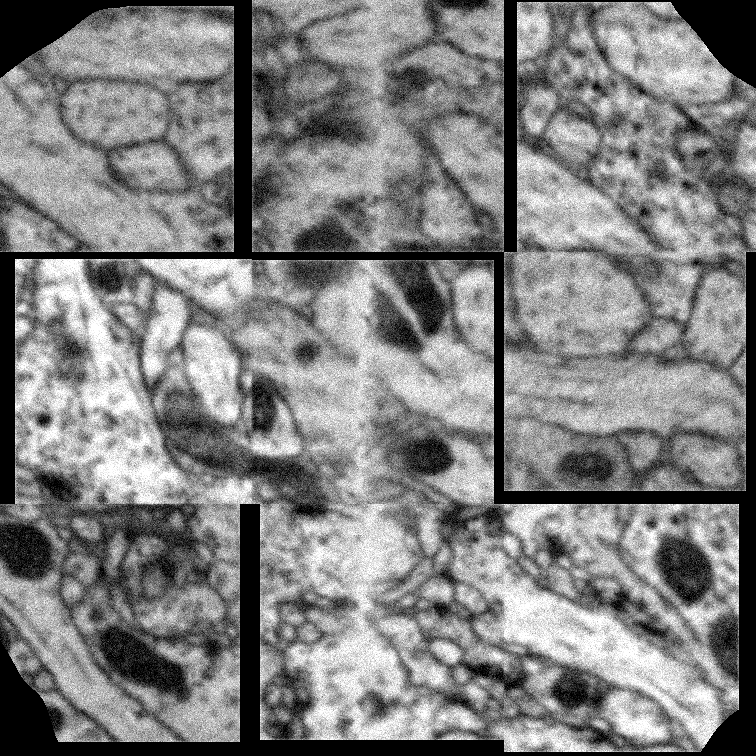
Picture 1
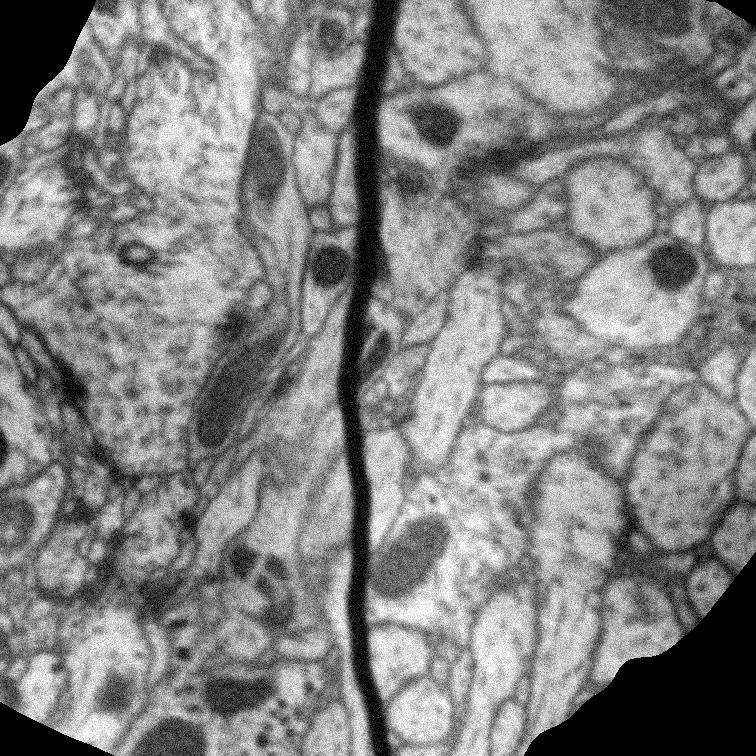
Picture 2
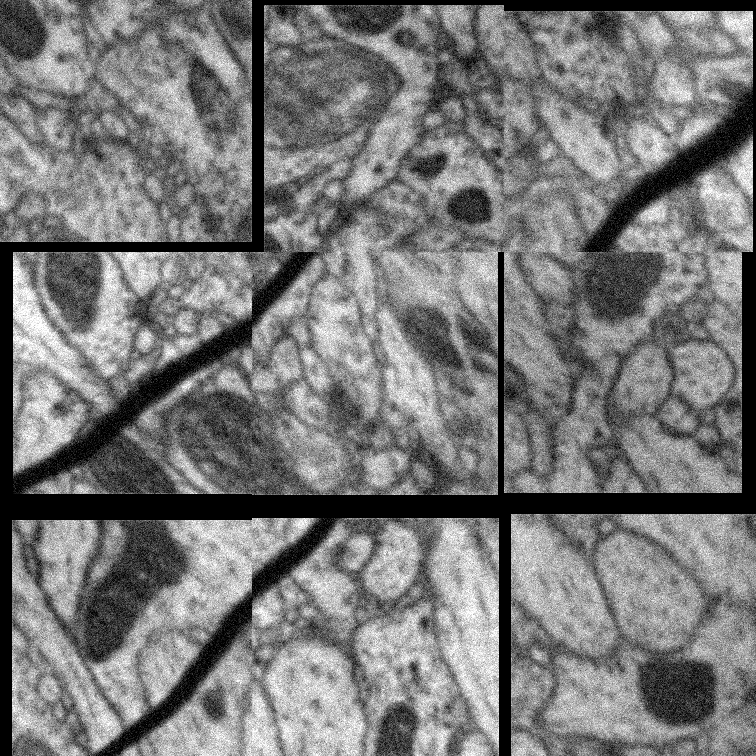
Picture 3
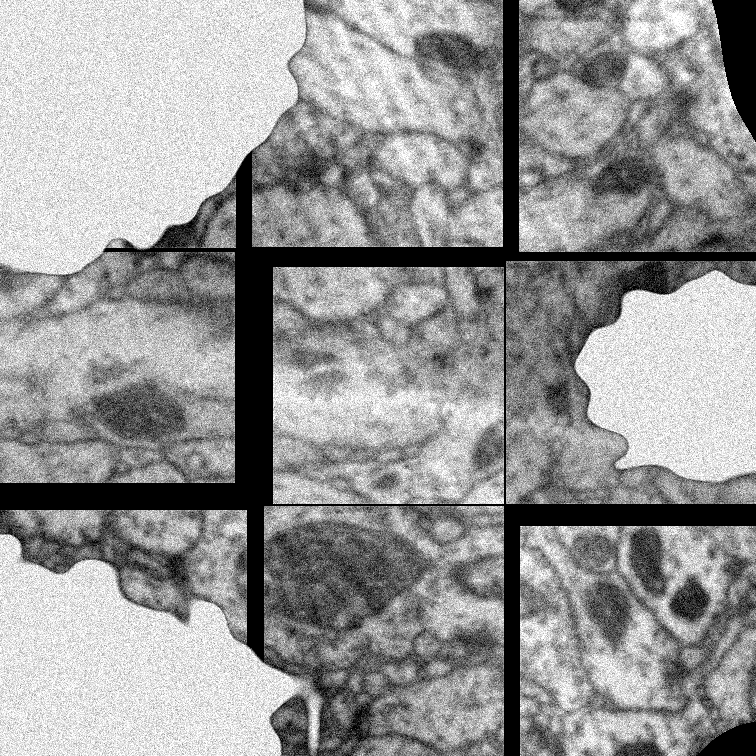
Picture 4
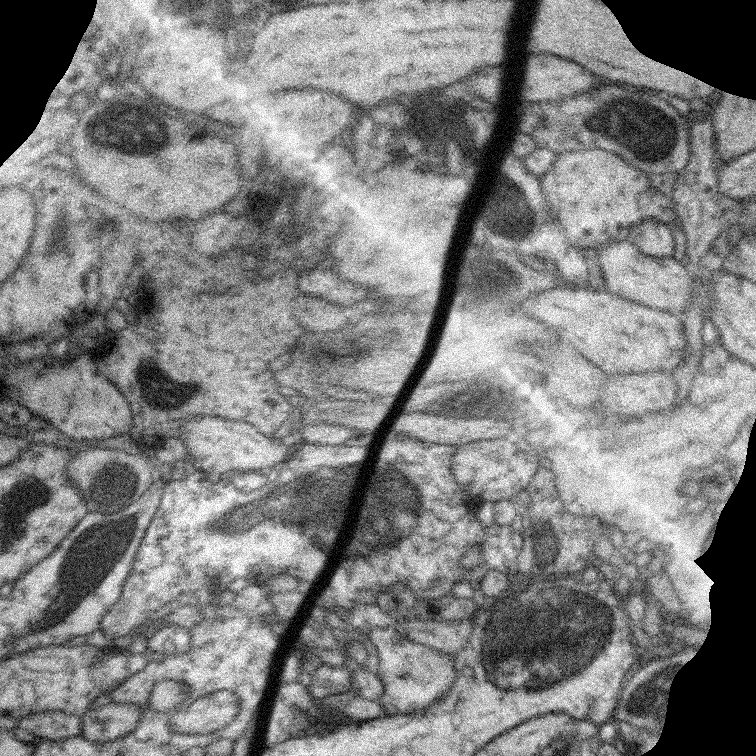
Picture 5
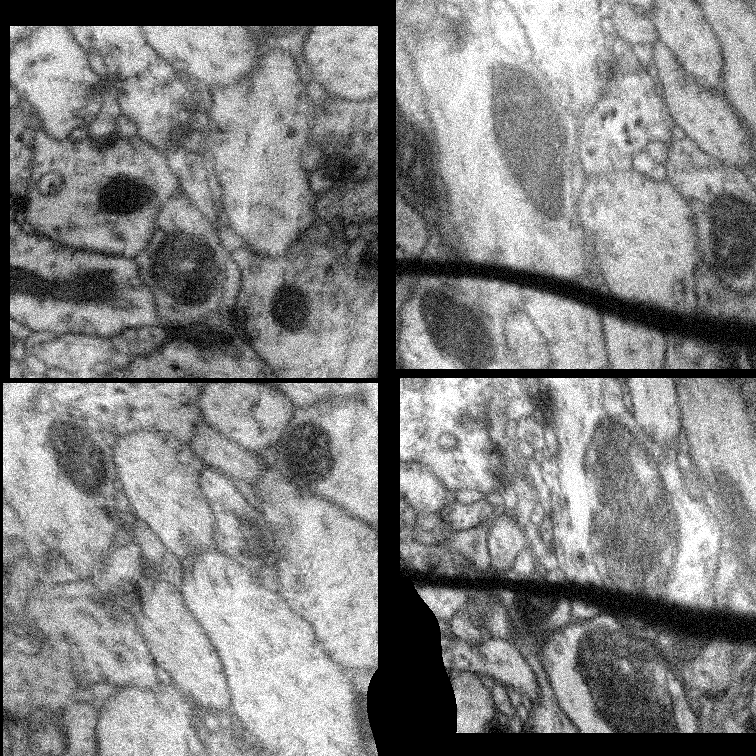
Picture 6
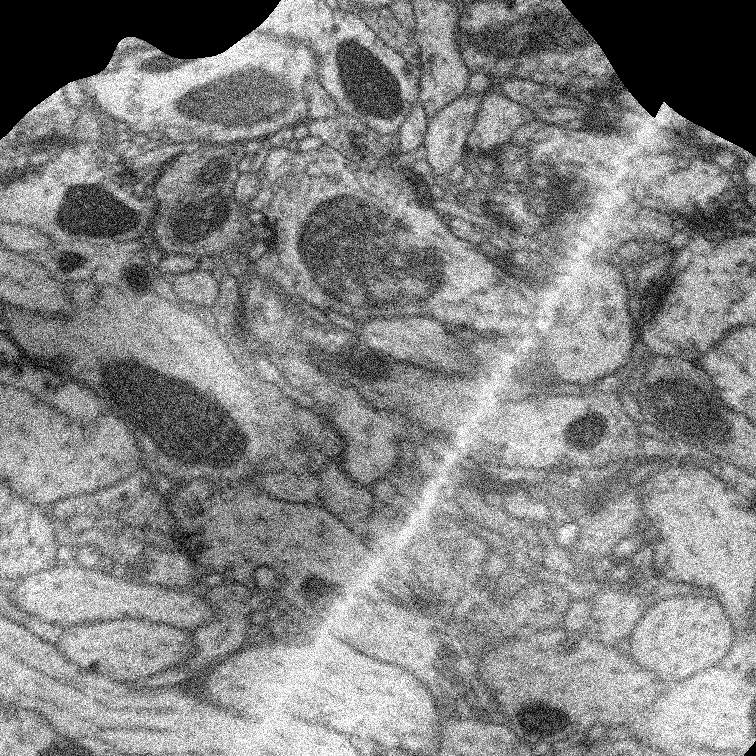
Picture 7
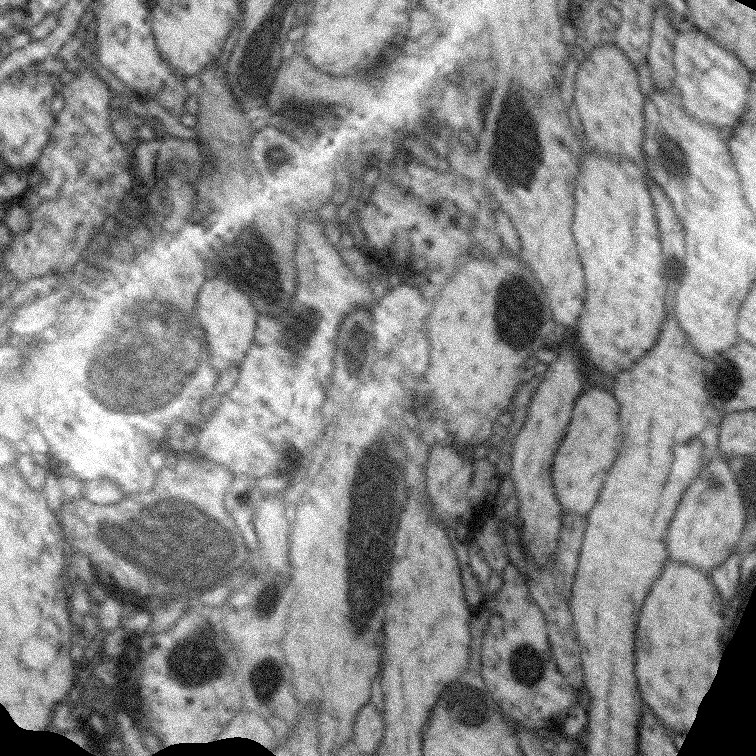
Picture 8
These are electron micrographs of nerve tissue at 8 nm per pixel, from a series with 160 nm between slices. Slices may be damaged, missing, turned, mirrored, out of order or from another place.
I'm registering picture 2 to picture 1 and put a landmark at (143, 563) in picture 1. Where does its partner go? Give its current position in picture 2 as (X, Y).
(78, 179)

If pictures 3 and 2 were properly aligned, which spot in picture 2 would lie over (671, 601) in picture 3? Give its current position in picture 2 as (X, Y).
(451, 42)

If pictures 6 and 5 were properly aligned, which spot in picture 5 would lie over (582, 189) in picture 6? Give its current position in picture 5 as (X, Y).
(525, 249)

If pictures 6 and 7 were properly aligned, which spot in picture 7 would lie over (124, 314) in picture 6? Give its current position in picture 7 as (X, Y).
(651, 324)

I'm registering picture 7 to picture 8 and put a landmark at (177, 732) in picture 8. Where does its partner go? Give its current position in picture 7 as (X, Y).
(24, 185)

